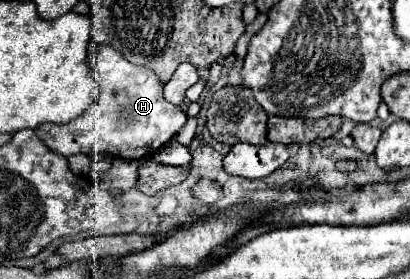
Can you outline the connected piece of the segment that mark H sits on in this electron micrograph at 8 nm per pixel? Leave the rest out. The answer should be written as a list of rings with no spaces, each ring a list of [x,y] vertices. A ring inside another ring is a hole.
[[[90,43],[88,63],[98,87],[96,101],[68,123],[44,123],[36,129],[40,139],[64,157],[74,153],[110,153],[122,159],[142,159],[166,145],[186,123],[186,113],[164,99],[162,83],[150,69],[126,61],[110,45]]]

